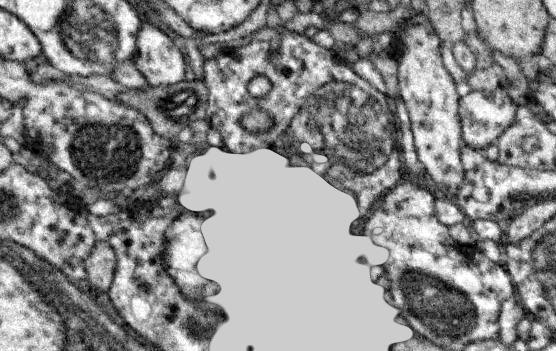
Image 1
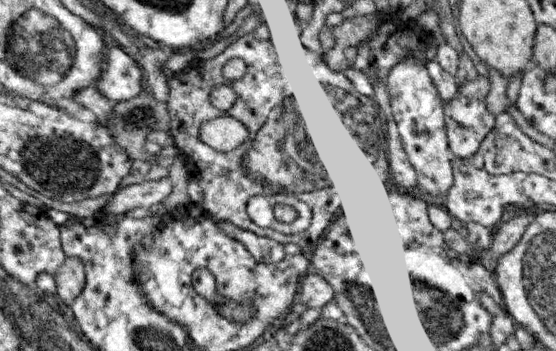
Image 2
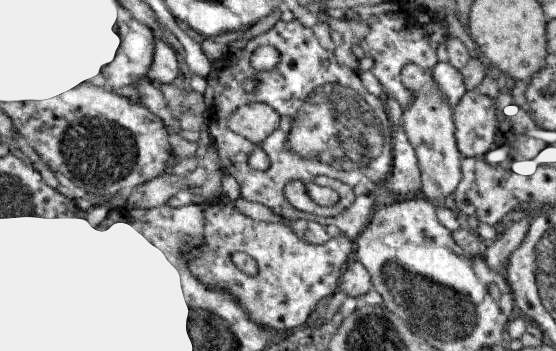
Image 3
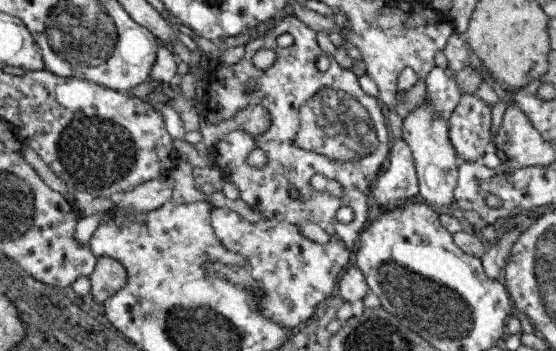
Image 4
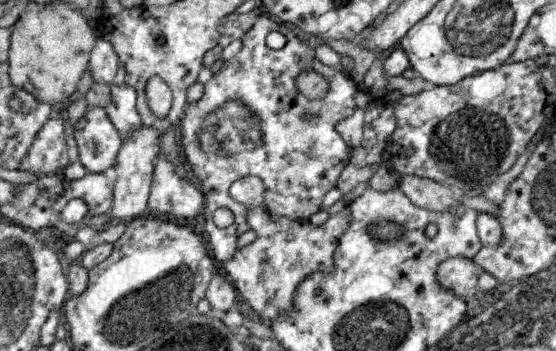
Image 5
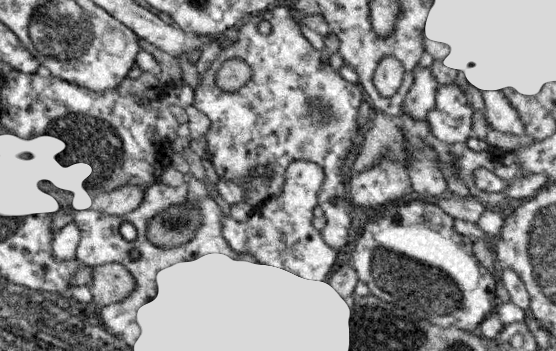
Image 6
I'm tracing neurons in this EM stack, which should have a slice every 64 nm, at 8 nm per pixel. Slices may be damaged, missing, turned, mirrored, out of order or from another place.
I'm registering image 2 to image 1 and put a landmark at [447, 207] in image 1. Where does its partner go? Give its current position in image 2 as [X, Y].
[439, 210]

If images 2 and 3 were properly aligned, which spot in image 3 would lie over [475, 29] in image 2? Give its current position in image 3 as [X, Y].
[486, 24]

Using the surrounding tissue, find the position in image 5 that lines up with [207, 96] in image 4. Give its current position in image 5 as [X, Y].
[354, 93]

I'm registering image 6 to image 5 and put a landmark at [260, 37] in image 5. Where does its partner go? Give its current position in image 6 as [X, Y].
[282, 24]

